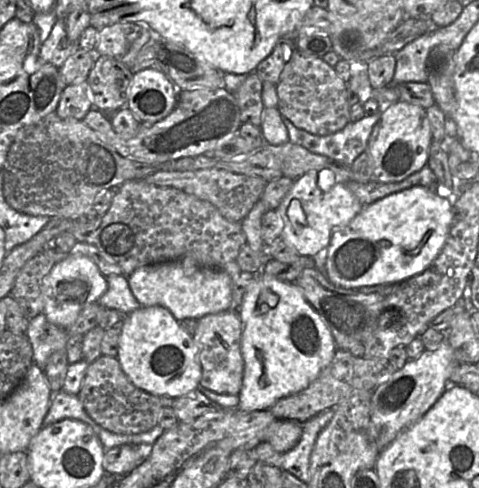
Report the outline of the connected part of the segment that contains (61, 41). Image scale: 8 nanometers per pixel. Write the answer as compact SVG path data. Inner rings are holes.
M58 18L48 38L41 43L39 58L60 69L65 60L72 55L78 47L78 42L70 41L66 34L66 19Z

